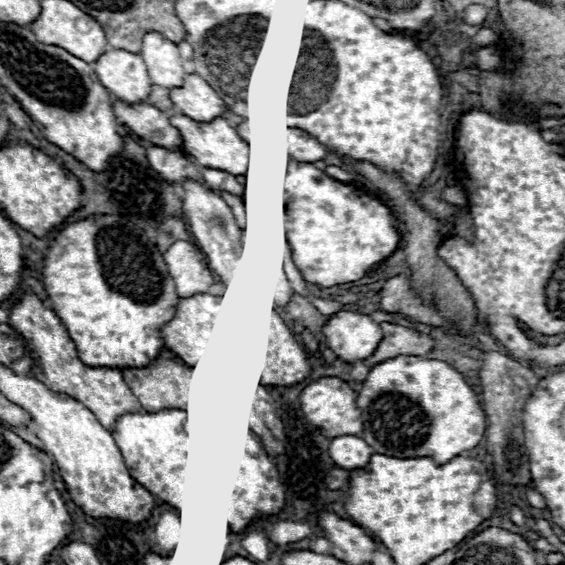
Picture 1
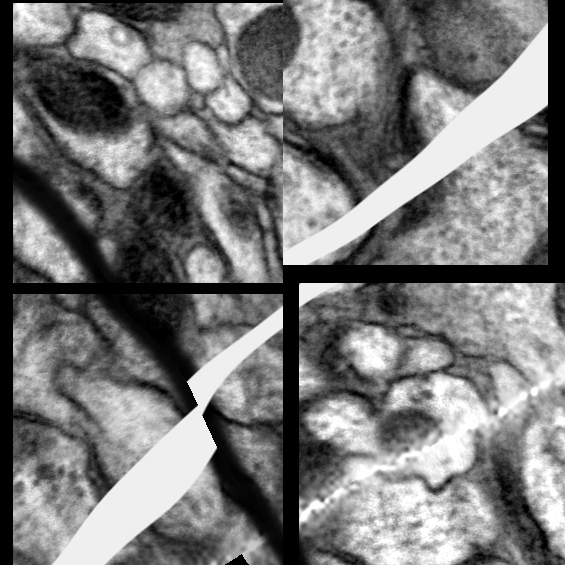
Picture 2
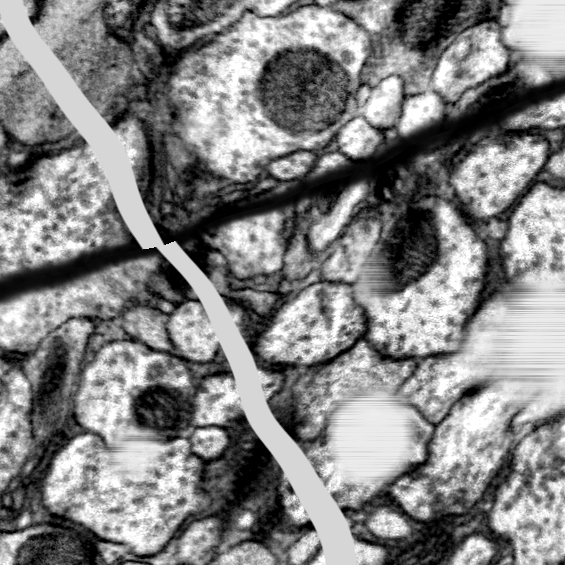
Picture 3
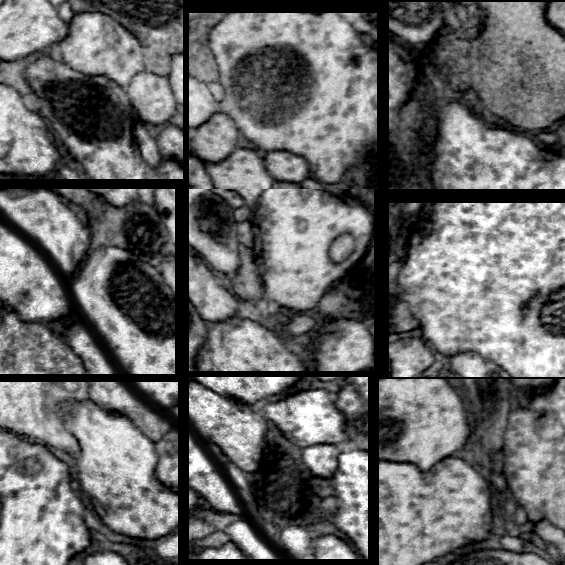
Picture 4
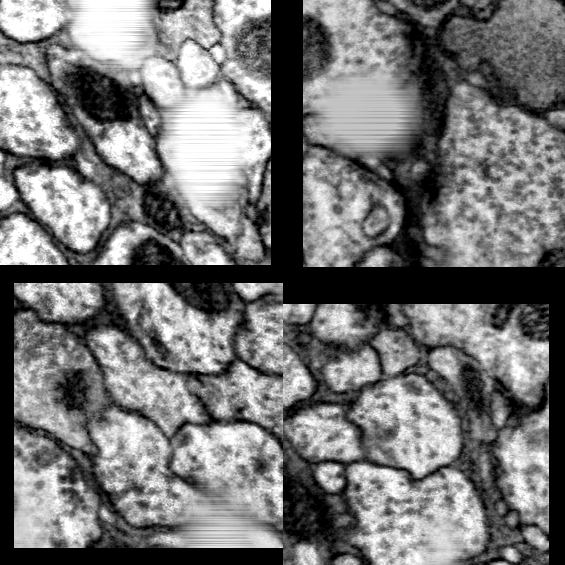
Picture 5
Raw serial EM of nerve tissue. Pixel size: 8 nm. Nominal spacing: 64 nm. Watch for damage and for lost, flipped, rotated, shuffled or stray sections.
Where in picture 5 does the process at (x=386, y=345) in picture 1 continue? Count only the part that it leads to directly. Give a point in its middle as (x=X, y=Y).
(x=397, y=350)

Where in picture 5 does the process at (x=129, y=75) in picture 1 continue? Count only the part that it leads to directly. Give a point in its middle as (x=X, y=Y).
(x=160, y=81)

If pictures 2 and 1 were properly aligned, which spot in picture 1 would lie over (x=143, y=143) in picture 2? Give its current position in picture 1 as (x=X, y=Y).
(x=115, y=137)

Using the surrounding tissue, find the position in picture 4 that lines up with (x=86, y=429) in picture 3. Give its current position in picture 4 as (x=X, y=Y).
(x=450, y=455)

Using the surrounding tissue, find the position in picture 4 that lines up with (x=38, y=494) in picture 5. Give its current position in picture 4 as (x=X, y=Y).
(x=26, y=505)

